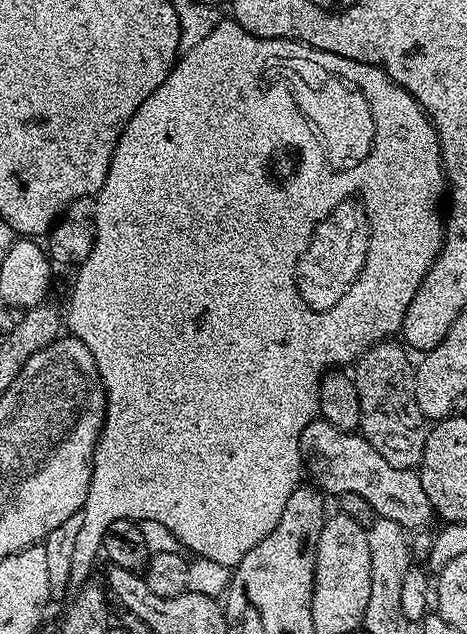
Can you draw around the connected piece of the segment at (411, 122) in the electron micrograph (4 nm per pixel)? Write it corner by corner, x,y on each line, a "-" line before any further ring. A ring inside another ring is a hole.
221,21
212,30
210,37
198,41
198,45
194,45
194,49
183,52
177,58
176,64
172,66
172,71
166,77
166,81
162,81
162,85
158,85
158,89
154,89
154,93
150,93
150,97
146,97
146,101
142,101
142,105
138,105
134,117
130,117
126,129
120,135
118,145
114,149
114,157
110,161
110,169
106,173
106,181
95,196
96,236
94,237
94,245
90,249
90,257
86,257
84,262
79,264
77,271
80,272
77,273
76,280
72,283
72,296
68,299
68,317
66,313
67,330
69,327
72,330
69,331
71,338
77,339
82,345
86,345
86,349
90,351
90,357
94,357
96,372
100,375
101,383
104,384
104,397
106,400
104,404
104,428
100,431
100,440
96,443
96,448
94,449
92,476
90,477
90,487
86,493
82,518
79,520
79,523
81,522
80,528
77,529
76,536
72,539
72,560
68,563
68,579
70,582
80,585
91,576
88,574
92,571
92,558
101,554
106,529
119,519
156,521
159,525
165,526
166,530
171,533
177,544
185,552
193,551
193,556
209,559
210,561
218,561
219,565
224,565
231,569
239,565
242,557
246,557
246,553
250,553
250,549
254,549
254,545
258,545
258,541
262,541
262,537
266,537
266,533
270,533
270,529
274,529
274,525
278,525
286,500
290,498
290,493
294,493
294,489
301,486
302,483
302,479
300,479
300,475
302,476
302,460
300,458
301,431
306,425
312,423
312,420
317,416
317,395
320,390
320,380
325,372
328,371
326,364
340,363
350,359
365,344
371,343
373,339
380,338
380,335
388,334
388,331
392,331
392,328
396,327
397,324
404,326
406,309
410,307
410,301
414,301
415,287
422,285
422,281
432,267
432,263
436,260
436,255
440,251
440,245
444,241
446,223
442,218
442,203
440,207
440,198
443,195
445,198
446,176
440,154
440,138
436,135
436,128
432,126
428,116
424,114
424,110
417,103
416,98
406,89
398,87
395,81
381,67
375,67
369,63
359,63
329,51
320,51
317,47
308,47
305,43
295,43
293,39
260,39
256,35
251,35
246,29
242,29
235,21
-
258,143
274,143
274,147
277,147
277,149
274,149
274,153
270,153
270,157
273,160
281,153
287,153
287,151
296,151
298,157
300,168
296,171
297,179
290,180
286,185
285,183
281,185
279,182
276,182
275,185
270,185
270,189
274,186
274,209
280,209
280,207
282,209
298,209
304,217
318,217
320,215
320,219
316,219
316,223
312,223
312,231
308,231
308,239
304,239
304,247
296,249
296,253
300,253
300,255
296,255
296,263
292,263
292,283
272,283
278,277
270,275
270,267
264,267
264,211
266,209
262,209
262,205
266,203
266,183
262,181
262,147
-
342,273
360,275
360,281
356,283
356,291
352,291
352,299
348,299
348,303
340,303
340,307
336,307
336,311
328,311
328,315
312,315
312,311
304,311
304,307
300,307
300,299
297,298
296,291
292,291
294,275
342,275

